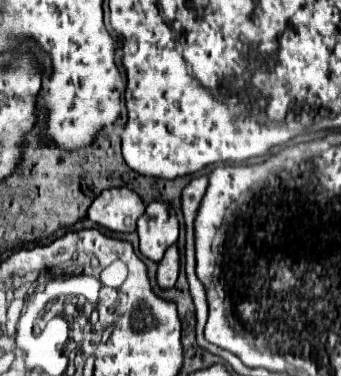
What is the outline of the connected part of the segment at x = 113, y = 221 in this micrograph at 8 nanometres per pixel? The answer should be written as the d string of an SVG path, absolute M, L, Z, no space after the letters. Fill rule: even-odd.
M128 188L104 190L88 208L88 218L112 232L134 232L136 220L146 206L140 196Z

